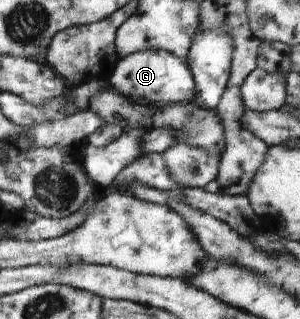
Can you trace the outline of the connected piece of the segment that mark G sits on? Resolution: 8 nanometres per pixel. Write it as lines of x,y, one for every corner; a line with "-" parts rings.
137,51
119,60
107,81
119,94
151,105
175,105
195,100
196,82
187,60
169,51

